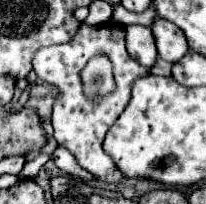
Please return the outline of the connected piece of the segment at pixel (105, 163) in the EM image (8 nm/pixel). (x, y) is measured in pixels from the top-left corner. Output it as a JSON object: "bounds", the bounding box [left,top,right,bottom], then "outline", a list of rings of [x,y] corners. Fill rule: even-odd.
{"bounds":[32,21,152,185],"outline":[[[108,21],[102,25],[86,25],[80,23],[80,29],[76,35],[64,43],[64,45],[52,45],[36,51],[32,57],[32,67],[38,79],[54,85],[58,93],[54,95],[52,105],[52,127],[54,127],[54,139],[60,147],[66,147],[78,161],[78,165],[86,171],[90,171],[100,181],[110,181],[114,185],[120,185],[124,181],[122,173],[112,163],[112,157],[102,149],[106,131],[114,125],[114,121],[120,117],[120,113],[126,109],[130,101],[132,83],[140,77],[150,75],[152,69],[136,63],[124,45],[124,25]],[[94,55],[106,55],[112,61],[112,73],[114,73],[114,91],[100,99],[88,99],[82,89],[80,71],[86,67],[88,59]]]}

